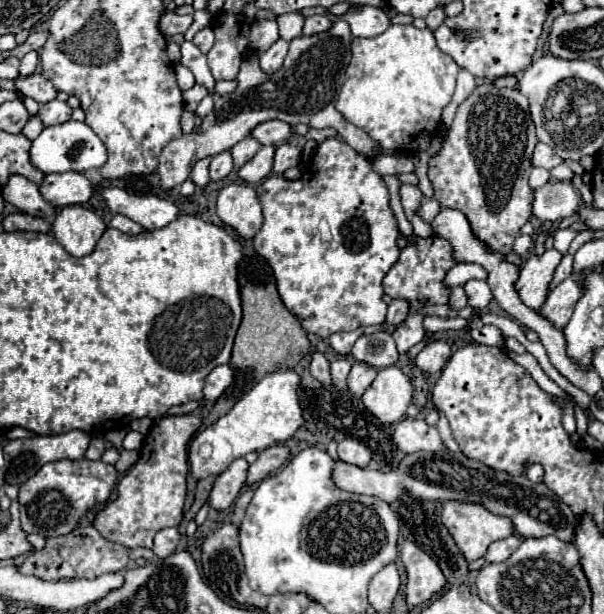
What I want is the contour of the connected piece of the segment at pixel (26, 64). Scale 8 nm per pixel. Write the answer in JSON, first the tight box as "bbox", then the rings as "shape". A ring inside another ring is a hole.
{"bbox":[19,52,37,76],"shape":[[[27,52],[19,64],[19,76],[31,76],[37,68],[37,52]]]}

